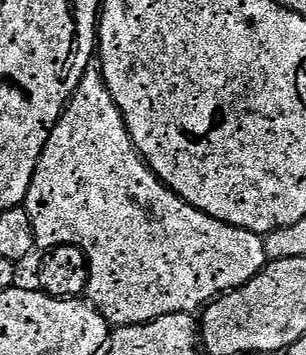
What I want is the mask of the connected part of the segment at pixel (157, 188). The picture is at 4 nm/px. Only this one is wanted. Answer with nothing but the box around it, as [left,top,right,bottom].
[23,68,267,327]

